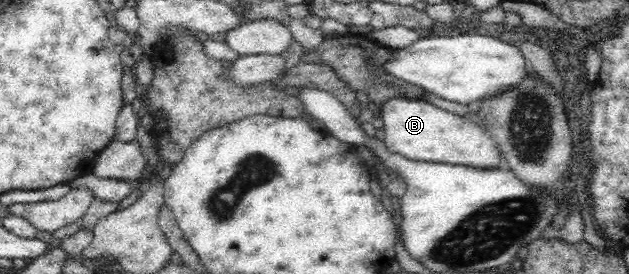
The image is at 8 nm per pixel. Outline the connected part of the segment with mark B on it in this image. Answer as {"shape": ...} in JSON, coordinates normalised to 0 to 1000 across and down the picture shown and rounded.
{"shape":[[[620,358],[601,380],[614,489],[615,544],[653,588],[696,591],[747,606],[752,617],[790,617],[793,544],[757,438],[715,416],[676,369]]]}

